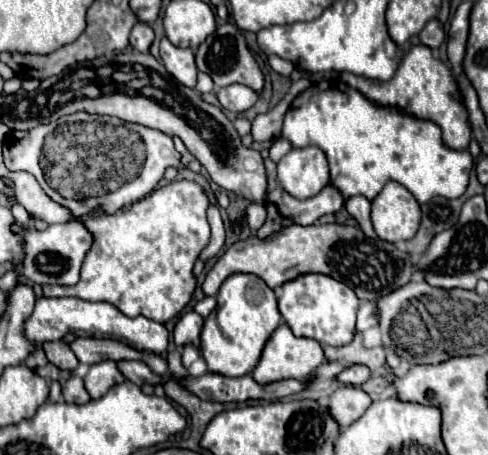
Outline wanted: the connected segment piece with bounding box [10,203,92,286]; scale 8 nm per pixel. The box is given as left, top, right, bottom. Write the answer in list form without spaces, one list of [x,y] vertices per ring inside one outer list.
[[[18,203],[10,206],[15,220],[24,227],[24,264],[22,274],[32,284],[66,284],[72,286],[80,278],[80,266],[90,250],[92,236],[86,232],[86,228],[78,222],[66,222],[66,224],[50,224],[46,230],[36,230],[29,225],[29,214]]]

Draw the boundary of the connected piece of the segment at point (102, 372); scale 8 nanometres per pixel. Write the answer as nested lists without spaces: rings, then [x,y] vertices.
[[[104,360],[98,364],[90,364],[88,374],[84,376],[84,386],[92,398],[100,398],[112,388],[114,384],[122,384],[124,376],[116,368],[112,360]]]

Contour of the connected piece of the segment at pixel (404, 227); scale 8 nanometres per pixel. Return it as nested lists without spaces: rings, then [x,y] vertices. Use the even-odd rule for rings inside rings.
[[[390,182],[372,200],[370,218],[378,238],[394,244],[410,240],[416,234],[420,226],[420,206],[402,184]]]

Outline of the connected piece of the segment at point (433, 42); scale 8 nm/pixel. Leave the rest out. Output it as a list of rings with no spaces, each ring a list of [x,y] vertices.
[[[434,18],[434,20],[430,20],[430,22],[422,28],[422,32],[418,34],[418,38],[420,38],[420,44],[424,44],[424,46],[428,46],[432,52],[436,52],[438,46],[444,42],[446,34],[444,34],[442,24]]]

